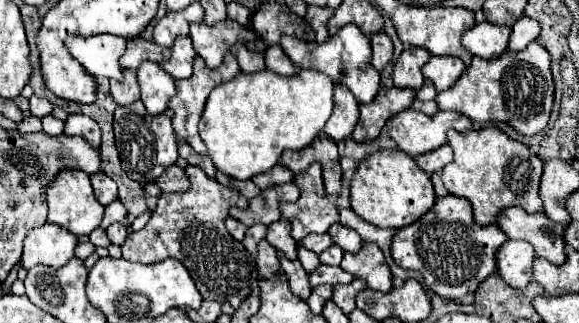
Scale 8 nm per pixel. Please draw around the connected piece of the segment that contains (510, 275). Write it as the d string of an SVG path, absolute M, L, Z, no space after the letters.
M506 241L496 253L500 277L514 289L522 289L532 281L534 249L526 241Z

